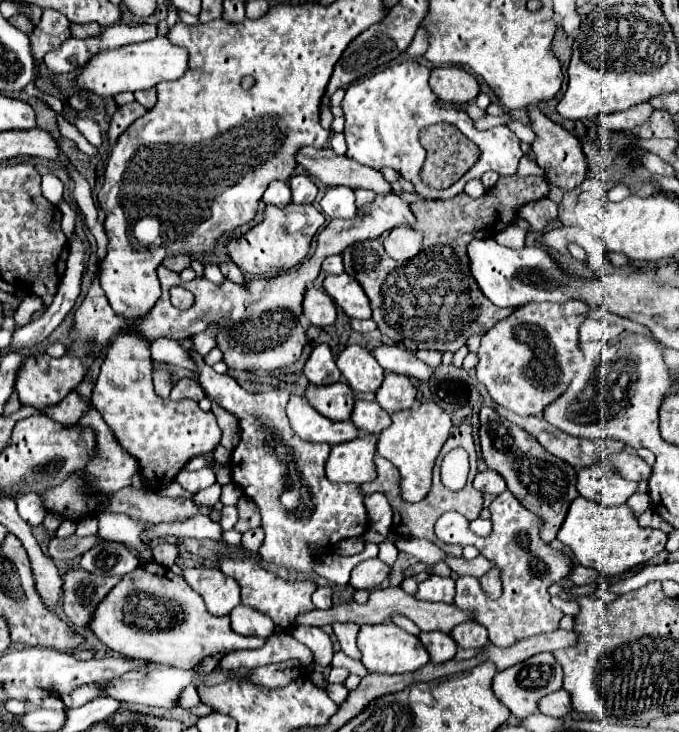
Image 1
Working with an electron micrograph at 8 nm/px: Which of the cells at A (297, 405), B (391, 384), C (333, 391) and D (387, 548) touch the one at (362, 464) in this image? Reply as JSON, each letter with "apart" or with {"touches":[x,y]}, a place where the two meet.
{"A":{"touches":[347,441]},"B":"apart","C":"apart","D":"apart"}

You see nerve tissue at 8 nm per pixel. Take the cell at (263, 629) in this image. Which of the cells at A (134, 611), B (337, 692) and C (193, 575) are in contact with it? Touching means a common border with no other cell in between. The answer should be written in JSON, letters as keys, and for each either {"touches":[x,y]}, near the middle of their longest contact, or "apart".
{"A":{"touches":[240,633]},"B":"apart","C":{"touches":[234,607]}}

